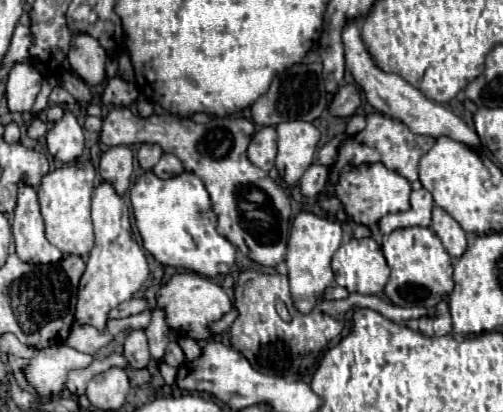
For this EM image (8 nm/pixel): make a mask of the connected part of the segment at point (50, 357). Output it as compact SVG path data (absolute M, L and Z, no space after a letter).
M53 345L51 349L37 349L29 367L27 381L35 385L39 395L57 395L65 387L65 377L71 369L83 369L93 361L91 355L79 353L67 345Z

